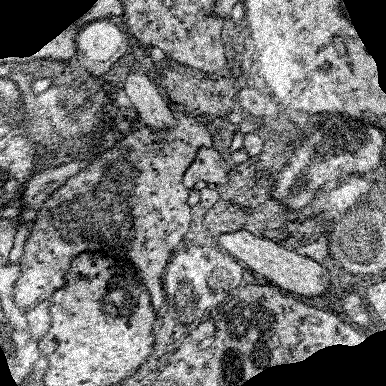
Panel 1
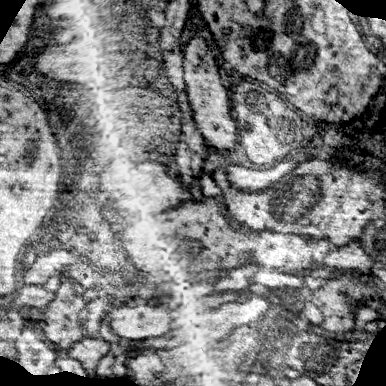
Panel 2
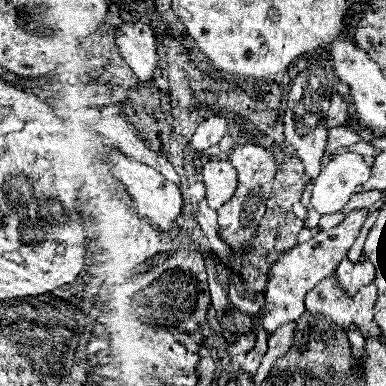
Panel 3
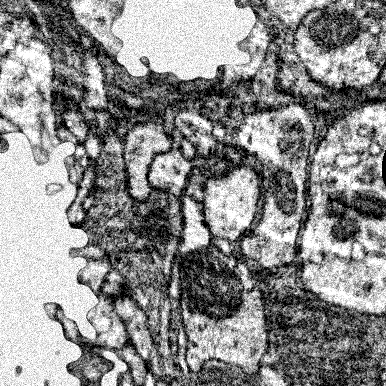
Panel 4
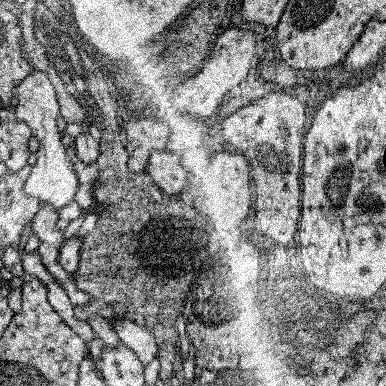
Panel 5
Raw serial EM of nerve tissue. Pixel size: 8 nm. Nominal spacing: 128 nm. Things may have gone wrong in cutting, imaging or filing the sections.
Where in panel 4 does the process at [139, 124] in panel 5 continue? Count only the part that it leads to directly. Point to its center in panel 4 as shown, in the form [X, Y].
[145, 141]

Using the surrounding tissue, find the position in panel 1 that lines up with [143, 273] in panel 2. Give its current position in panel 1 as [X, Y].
[181, 109]

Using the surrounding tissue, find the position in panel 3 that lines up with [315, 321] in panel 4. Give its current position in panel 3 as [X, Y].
[61, 302]

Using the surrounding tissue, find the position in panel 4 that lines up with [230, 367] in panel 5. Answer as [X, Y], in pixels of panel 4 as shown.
[222, 357]

